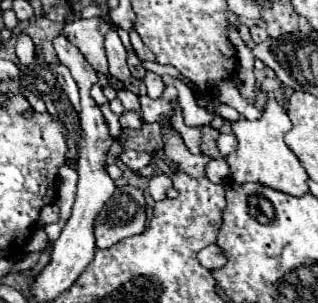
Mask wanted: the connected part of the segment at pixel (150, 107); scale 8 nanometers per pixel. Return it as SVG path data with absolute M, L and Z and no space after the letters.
M167 85L161 99L153 100L148 95L139 96L143 119L147 123L155 121L169 121L169 111L173 109L173 99L177 97L177 89L173 85Z

